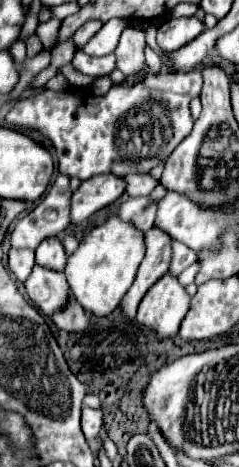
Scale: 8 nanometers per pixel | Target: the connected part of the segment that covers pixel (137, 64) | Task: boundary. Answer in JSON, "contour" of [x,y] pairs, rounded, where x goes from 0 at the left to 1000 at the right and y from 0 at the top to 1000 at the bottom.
{"contour":[[[527,58],[510,66],[502,92],[477,113],[485,113],[494,148],[527,165],[561,165],[611,148],[603,101],[611,101],[611,79],[586,58]]]}

